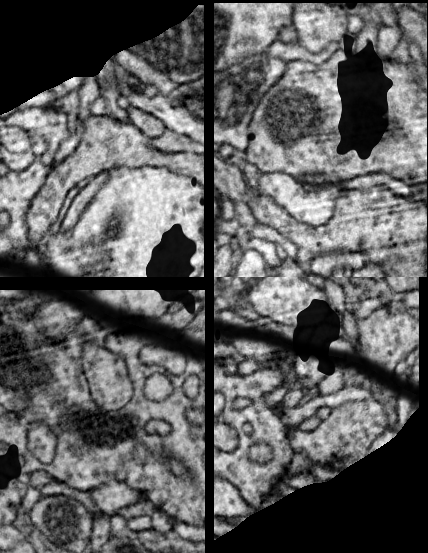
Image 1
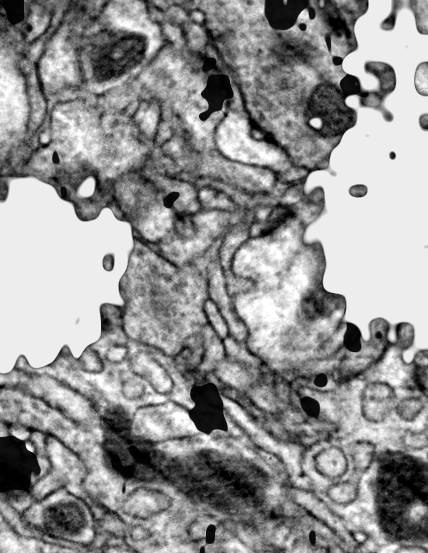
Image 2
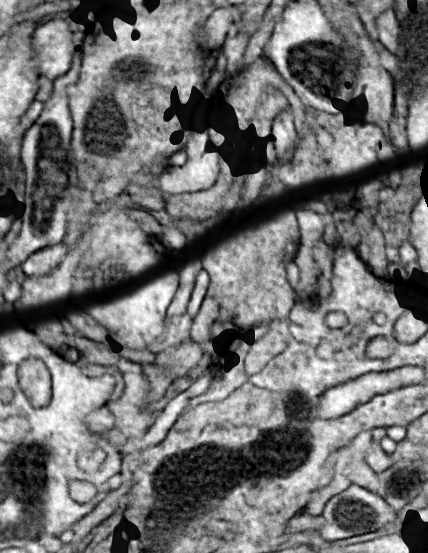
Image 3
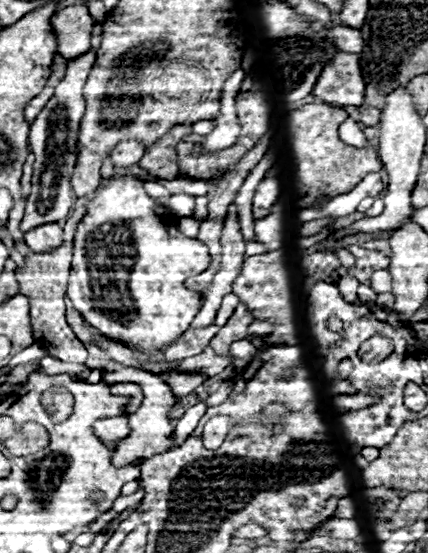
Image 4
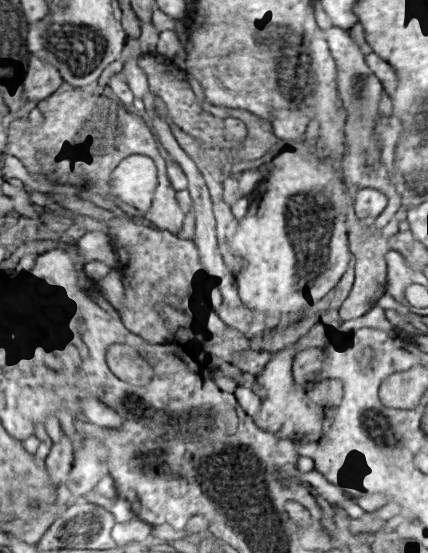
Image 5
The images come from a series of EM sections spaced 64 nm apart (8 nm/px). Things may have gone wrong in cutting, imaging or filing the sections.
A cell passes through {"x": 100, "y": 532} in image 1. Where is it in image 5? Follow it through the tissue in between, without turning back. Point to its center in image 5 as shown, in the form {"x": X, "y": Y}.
{"x": 91, "y": 462}

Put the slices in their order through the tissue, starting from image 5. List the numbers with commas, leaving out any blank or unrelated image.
5, 4, 3, 2, 1

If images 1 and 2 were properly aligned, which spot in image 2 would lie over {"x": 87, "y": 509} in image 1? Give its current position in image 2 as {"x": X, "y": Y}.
{"x": 65, "y": 493}

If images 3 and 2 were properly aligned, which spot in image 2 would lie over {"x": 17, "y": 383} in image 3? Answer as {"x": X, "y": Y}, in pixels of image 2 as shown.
{"x": 395, "y": 403}

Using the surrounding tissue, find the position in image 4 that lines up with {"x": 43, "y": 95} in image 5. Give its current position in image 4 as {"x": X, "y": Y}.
{"x": 340, "y": 104}

